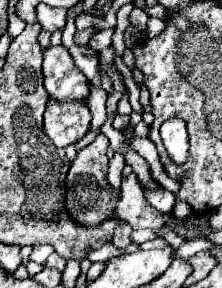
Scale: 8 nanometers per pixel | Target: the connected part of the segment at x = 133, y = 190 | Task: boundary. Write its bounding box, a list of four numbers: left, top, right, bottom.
[116,173,166,229]

